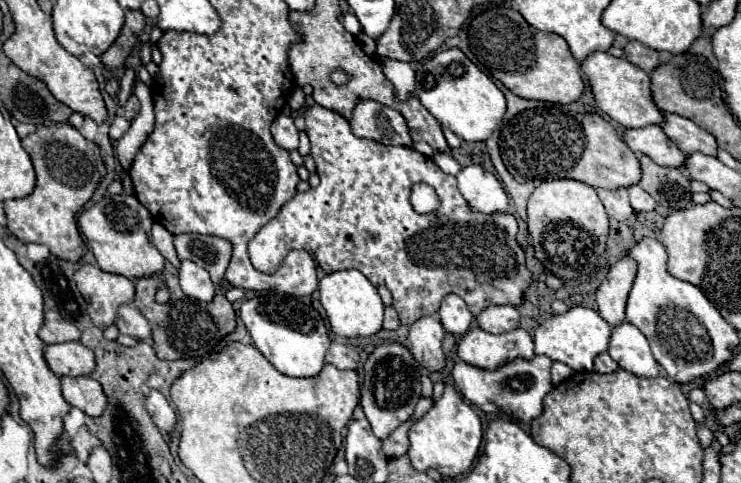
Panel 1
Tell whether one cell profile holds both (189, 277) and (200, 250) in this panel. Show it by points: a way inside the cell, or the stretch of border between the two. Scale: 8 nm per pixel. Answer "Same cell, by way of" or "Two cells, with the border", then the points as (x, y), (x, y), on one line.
Two cells, with the border (181, 262), (190, 260), (206, 269), (210, 274), (212, 283), (218, 287)

